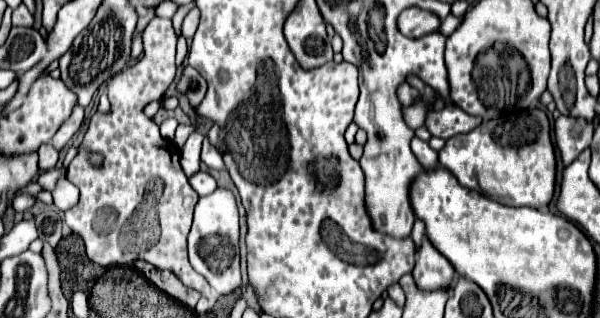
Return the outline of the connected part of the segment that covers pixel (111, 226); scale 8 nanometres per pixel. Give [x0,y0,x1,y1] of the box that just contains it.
[64,17,216,301]

